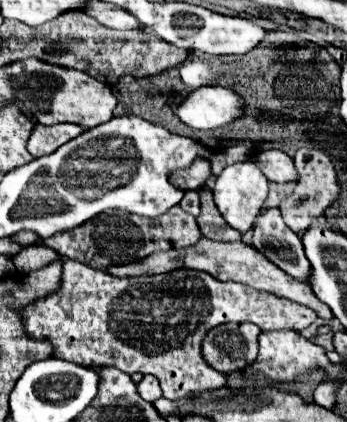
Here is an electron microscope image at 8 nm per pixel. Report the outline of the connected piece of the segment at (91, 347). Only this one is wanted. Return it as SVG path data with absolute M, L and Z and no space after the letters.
M64 260L62 280L56 292L30 302L18 310L20 322L28 338L36 342L50 342L56 358L76 362L80 366L114 366L126 374L142 372L152 374L160 380L164 398L176 402L180 398L198 398L208 390L218 390L226 386L226 376L212 370L204 356L200 354L200 342L204 334L224 322L252 322L260 330L296 330L302 332L318 316L308 306L300 306L288 298L274 296L270 292L260 292L238 282L220 282L206 272L198 270L176 270L160 276L138 276L138 278L116 278L104 270L84 266L82 262Z

